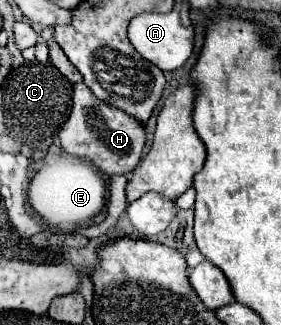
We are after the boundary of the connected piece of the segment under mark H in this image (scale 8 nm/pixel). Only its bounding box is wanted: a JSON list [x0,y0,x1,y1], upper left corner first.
[59,83,145,175]

